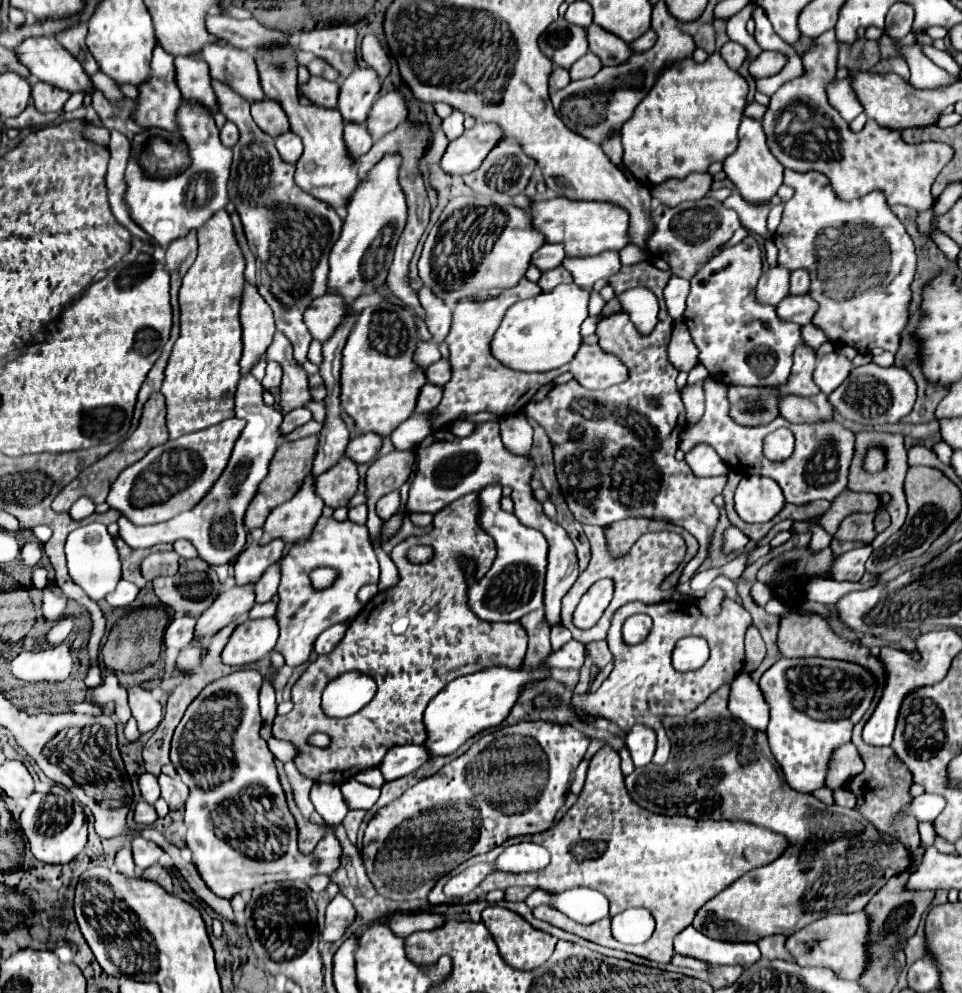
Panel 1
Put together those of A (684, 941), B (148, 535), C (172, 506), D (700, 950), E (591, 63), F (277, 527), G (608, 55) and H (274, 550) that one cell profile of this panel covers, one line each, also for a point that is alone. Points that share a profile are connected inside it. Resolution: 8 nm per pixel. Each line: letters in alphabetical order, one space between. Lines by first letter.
A D
B
C
E
F
G
H

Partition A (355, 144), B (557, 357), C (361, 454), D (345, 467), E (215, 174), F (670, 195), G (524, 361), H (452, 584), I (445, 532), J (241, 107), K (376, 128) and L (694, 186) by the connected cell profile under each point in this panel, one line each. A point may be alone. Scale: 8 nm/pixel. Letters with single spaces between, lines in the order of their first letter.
A
B G
C
D
E
F L
H I
J
K

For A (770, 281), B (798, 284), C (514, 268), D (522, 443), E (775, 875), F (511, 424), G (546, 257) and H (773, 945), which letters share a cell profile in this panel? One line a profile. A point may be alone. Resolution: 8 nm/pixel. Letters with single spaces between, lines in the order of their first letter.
A
B
C
D F
E
G
H

